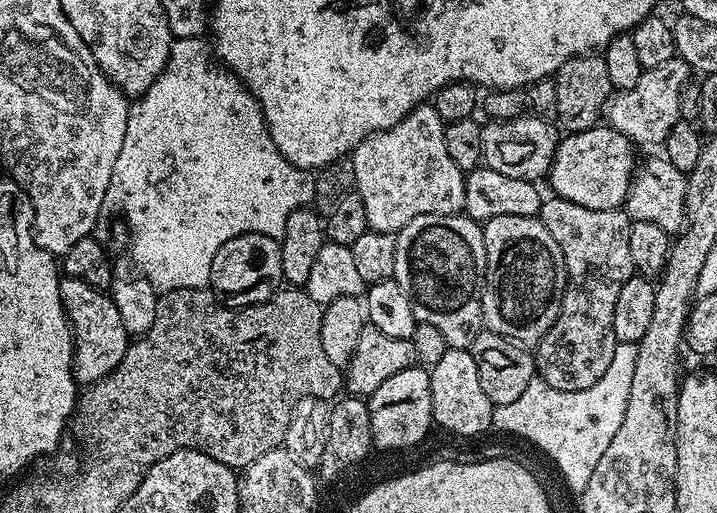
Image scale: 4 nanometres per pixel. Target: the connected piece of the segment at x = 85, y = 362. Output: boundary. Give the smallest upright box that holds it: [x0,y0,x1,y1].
[60,283,130,385]

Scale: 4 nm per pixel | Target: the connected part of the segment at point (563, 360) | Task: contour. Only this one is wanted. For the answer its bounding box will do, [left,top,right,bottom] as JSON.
[533,195,634,393]

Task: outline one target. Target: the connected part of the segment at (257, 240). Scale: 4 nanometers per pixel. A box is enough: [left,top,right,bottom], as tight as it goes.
[210,232,283,308]

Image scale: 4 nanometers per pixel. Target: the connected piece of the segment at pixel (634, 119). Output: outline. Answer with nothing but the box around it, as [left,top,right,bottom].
[603,56,692,145]

